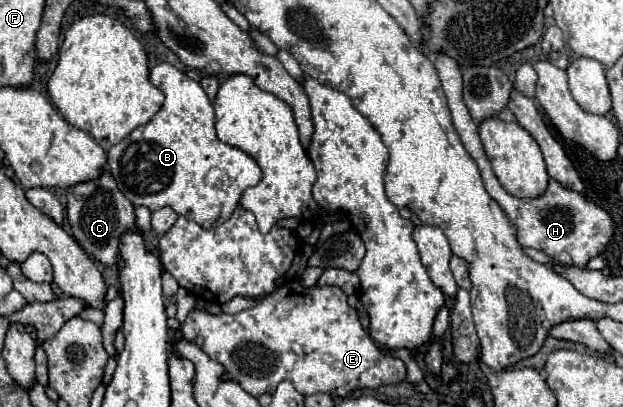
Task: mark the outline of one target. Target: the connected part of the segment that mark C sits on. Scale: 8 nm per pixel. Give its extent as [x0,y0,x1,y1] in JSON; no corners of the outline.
[68,171,134,265]

